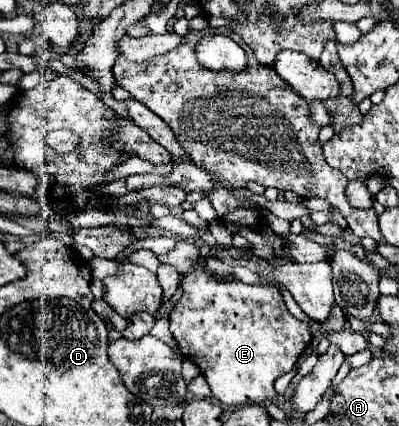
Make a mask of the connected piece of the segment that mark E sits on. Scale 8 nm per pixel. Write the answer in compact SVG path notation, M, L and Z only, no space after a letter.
M203 268L185 274L181 286L183 296L169 314L171 334L185 358L199 366L213 396L223 406L271 402L277 396L273 382L295 368L311 342L307 322L291 316L281 292L271 286L219 282Z

